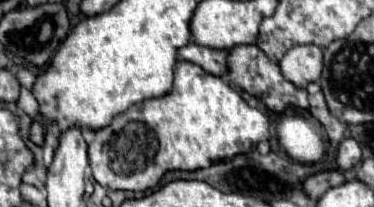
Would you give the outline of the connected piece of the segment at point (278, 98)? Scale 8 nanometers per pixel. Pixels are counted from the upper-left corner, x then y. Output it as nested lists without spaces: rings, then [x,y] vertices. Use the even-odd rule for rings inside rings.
[[[238,45],[238,47],[228,49],[228,77],[240,91],[246,91],[246,93],[262,99],[262,103],[274,113],[284,113],[288,109],[308,109],[306,89],[290,83],[280,73],[278,63],[272,61],[270,57],[266,57],[266,53],[256,45]]]

